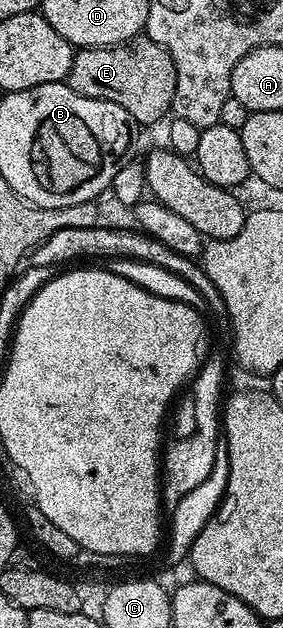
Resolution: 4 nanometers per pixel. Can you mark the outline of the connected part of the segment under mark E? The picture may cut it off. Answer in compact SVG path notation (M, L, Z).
M149 38L132 39L122 47L84 47L76 50L65 80L81 97L104 99L130 113L136 124L166 120L177 89L177 69L173 57Z

